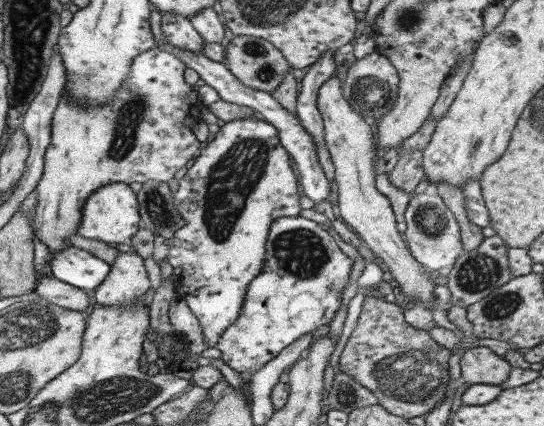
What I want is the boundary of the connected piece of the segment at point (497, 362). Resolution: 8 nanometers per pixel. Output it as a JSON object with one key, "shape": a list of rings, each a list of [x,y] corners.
{"shape":[[[485,346],[467,349],[460,359],[461,382],[500,385],[513,368],[504,356],[494,354]]]}

